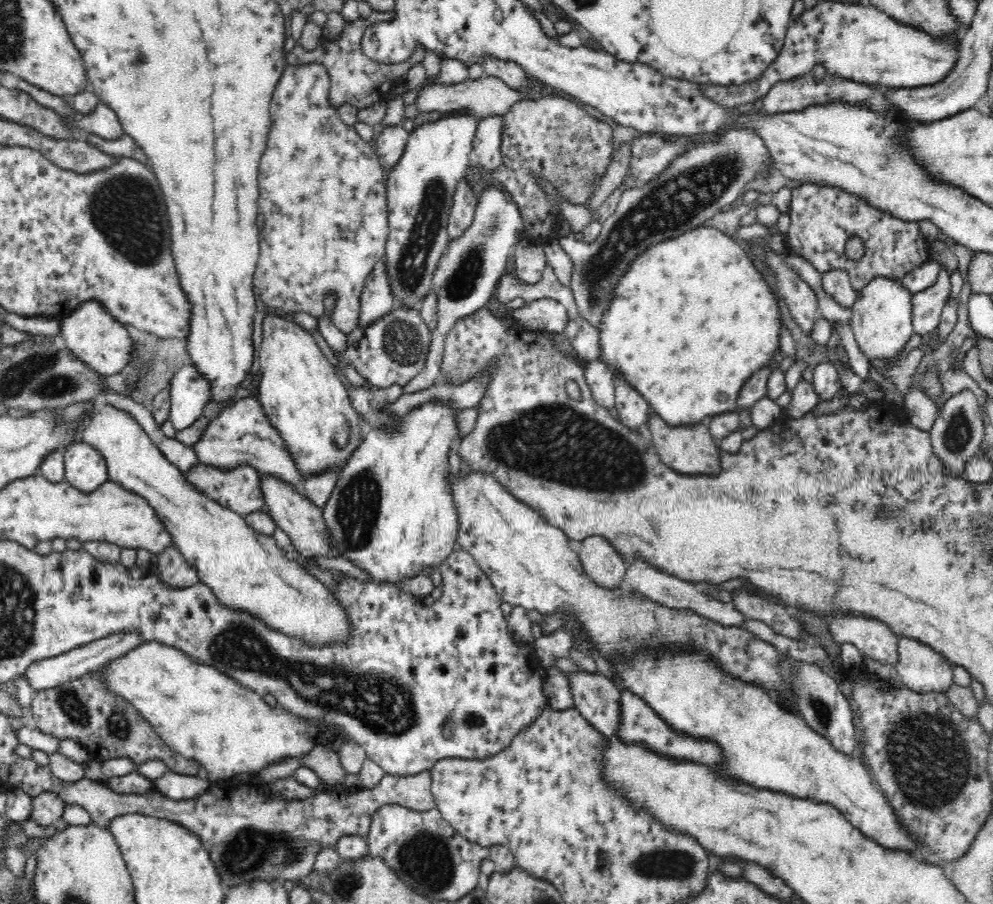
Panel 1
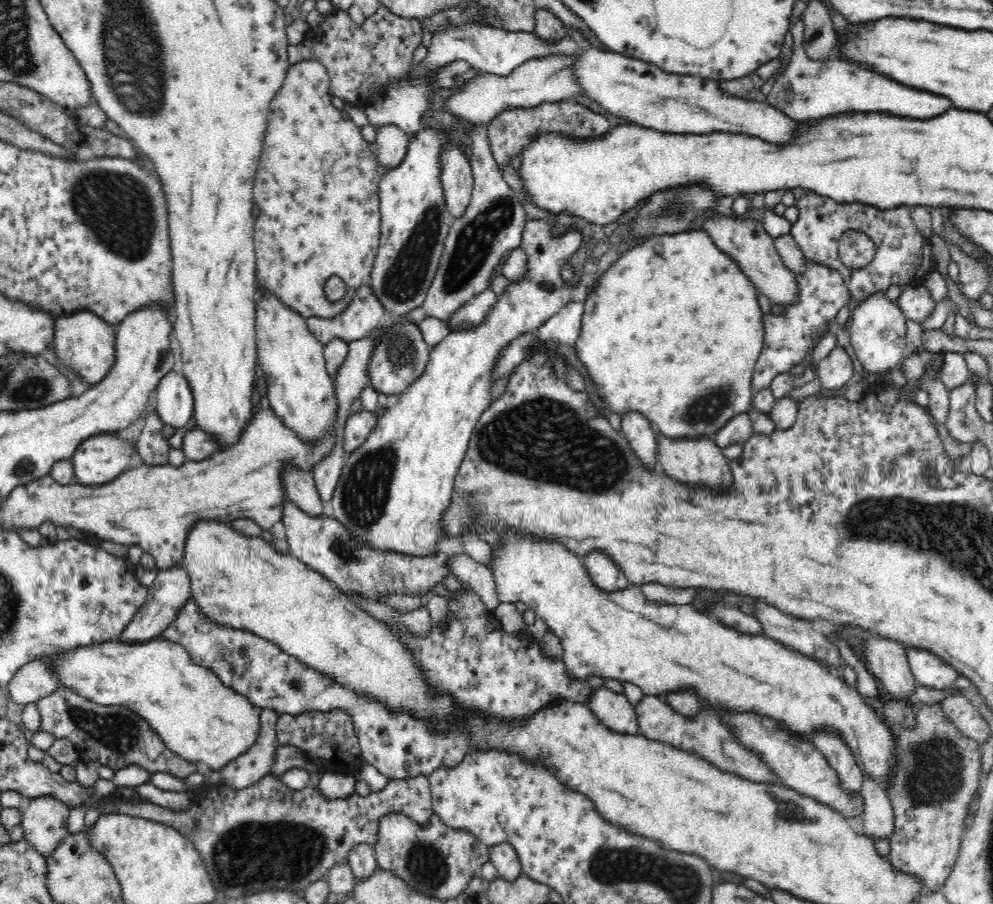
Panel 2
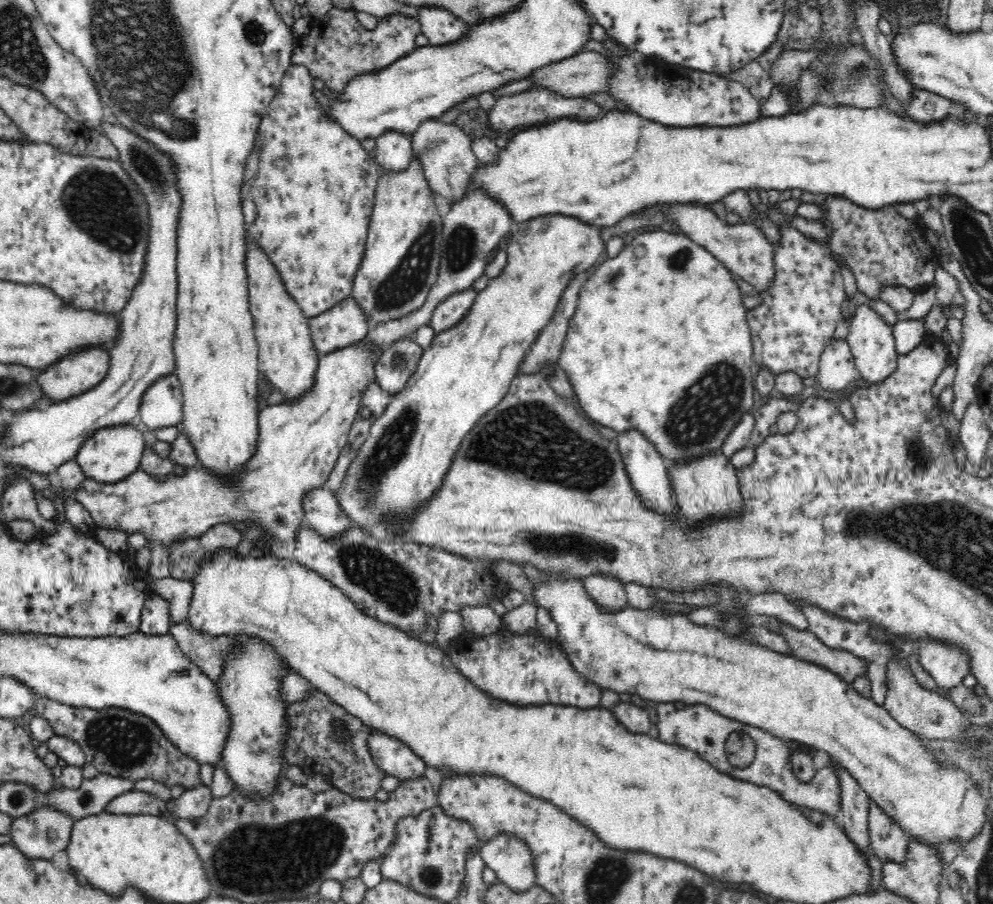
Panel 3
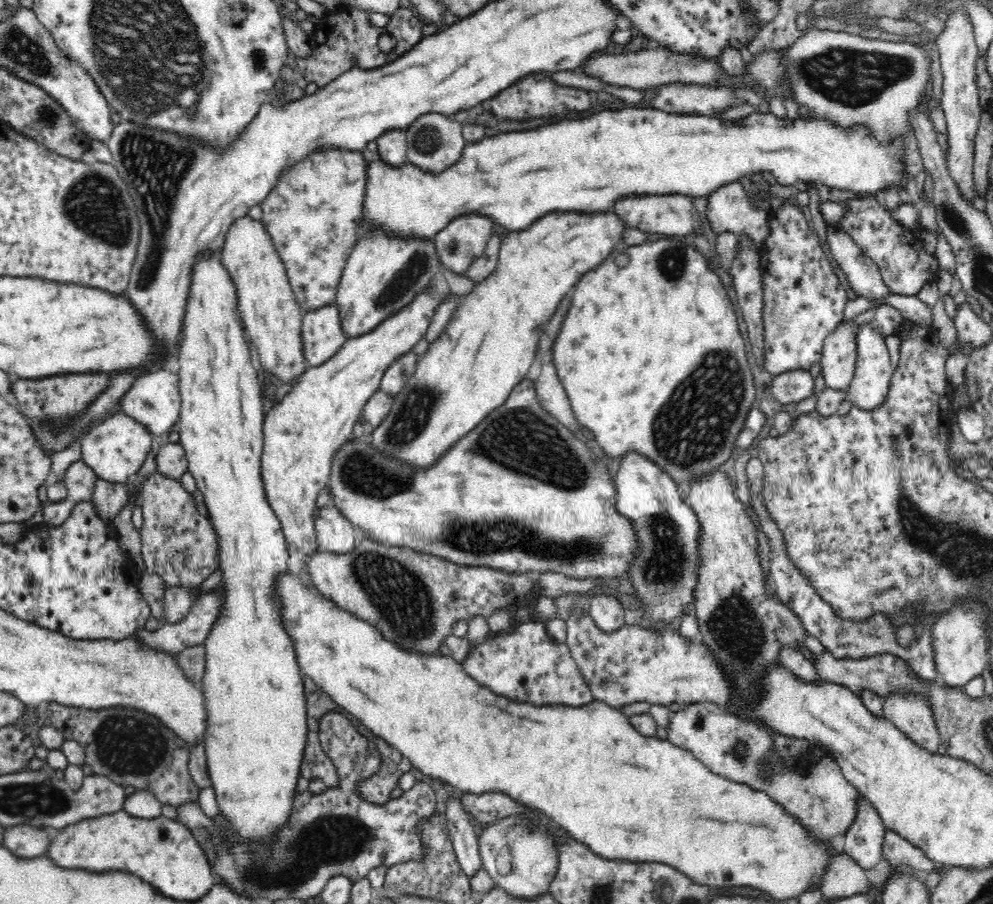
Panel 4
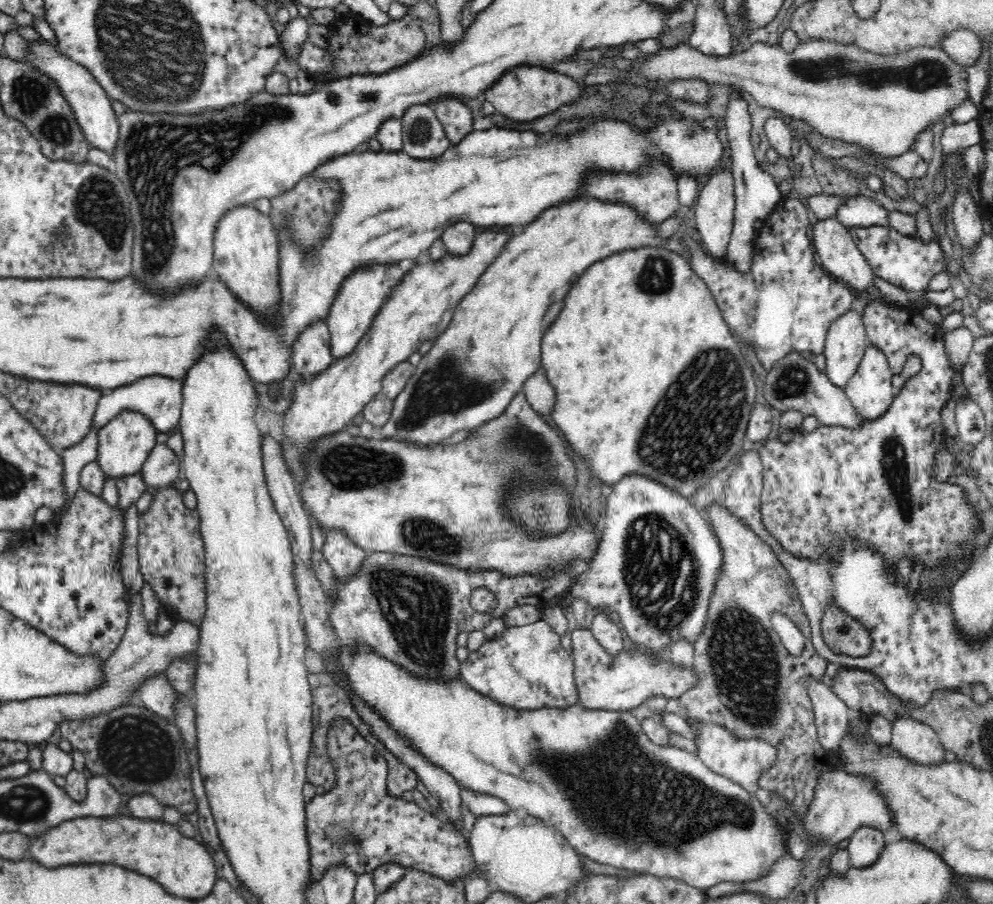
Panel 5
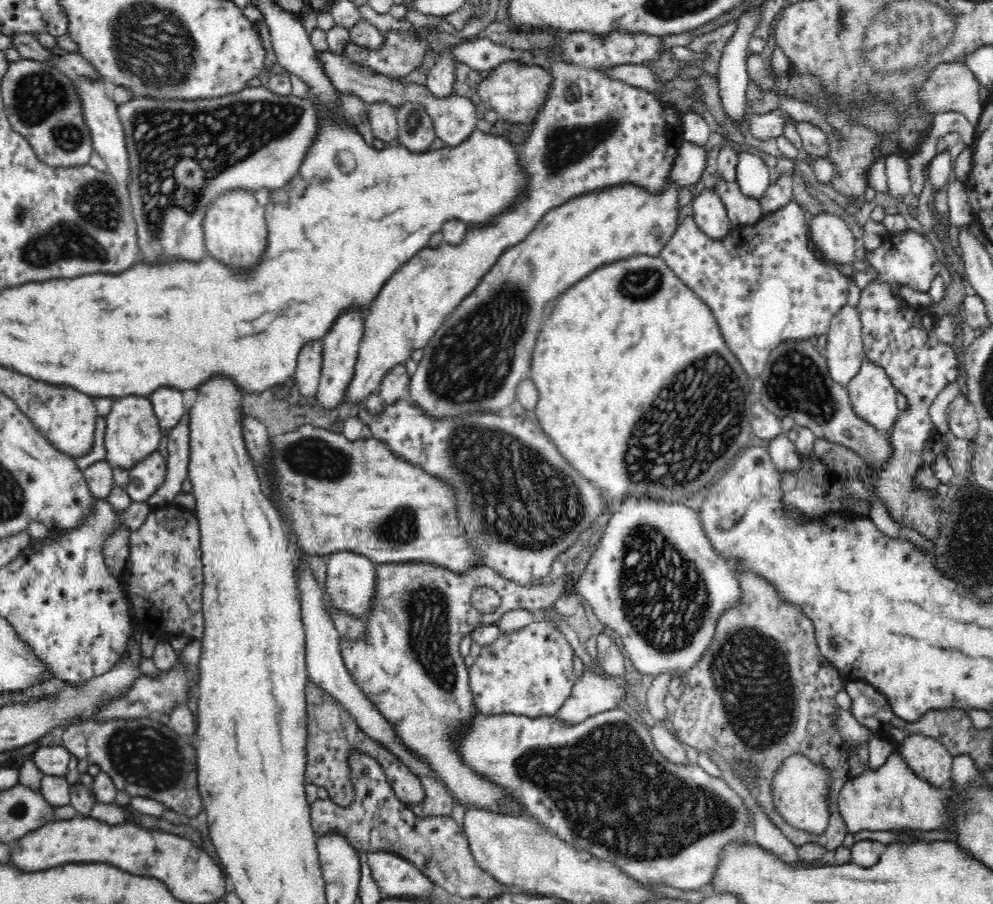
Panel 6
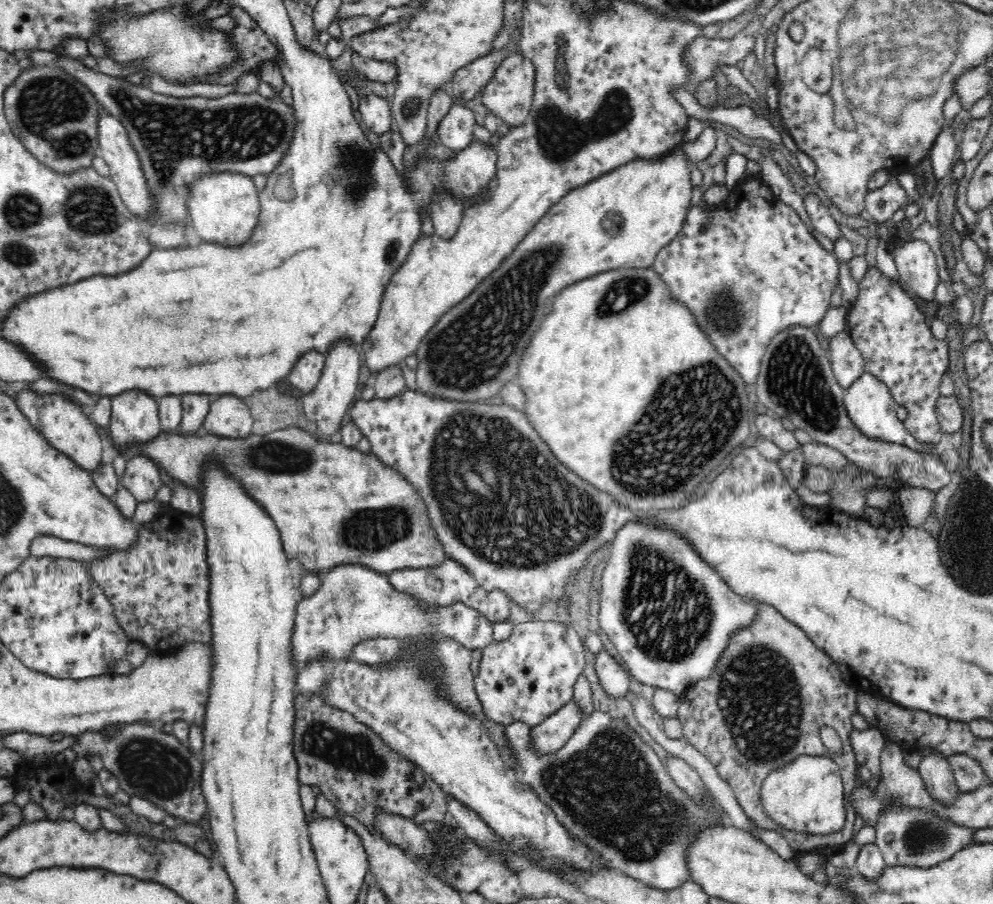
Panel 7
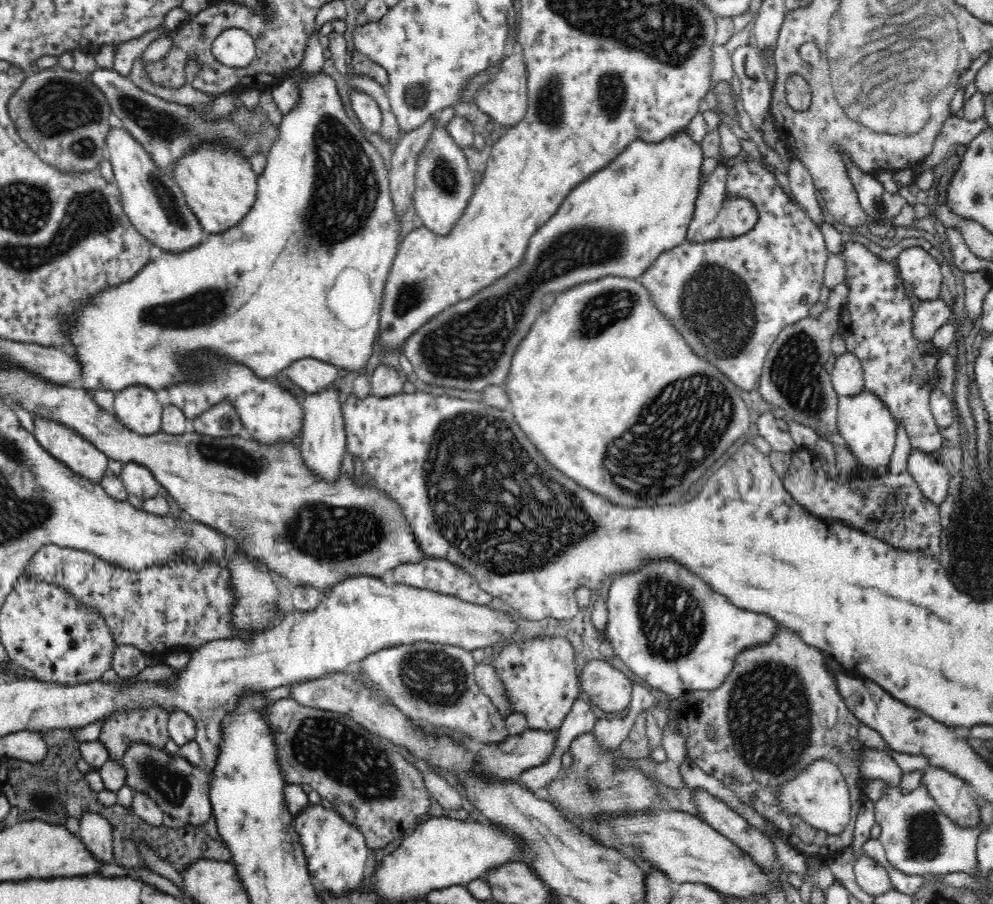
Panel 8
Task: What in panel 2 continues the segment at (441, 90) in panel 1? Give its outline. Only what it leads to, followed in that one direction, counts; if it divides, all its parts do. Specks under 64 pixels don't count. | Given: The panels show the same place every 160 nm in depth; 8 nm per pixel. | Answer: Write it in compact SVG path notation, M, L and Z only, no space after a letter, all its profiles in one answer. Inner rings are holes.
M546 56L530 59L512 70L508 76L496 76L486 73L485 76L478 76L464 79L464 84L454 90L444 100L446 111L459 116L468 126L486 125L494 120L498 114L510 110L510 108L528 108L540 106L546 102L558 102L561 100L574 100L575 96L581 94L573 76L571 76L571 62L573 56Z

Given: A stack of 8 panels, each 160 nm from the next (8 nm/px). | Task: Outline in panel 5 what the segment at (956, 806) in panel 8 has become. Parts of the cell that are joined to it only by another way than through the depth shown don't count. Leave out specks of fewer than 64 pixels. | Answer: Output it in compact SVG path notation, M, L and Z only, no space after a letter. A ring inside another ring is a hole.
M898 715L892 724L891 743L902 755L920 763L939 763L946 760L936 732L914 718Z

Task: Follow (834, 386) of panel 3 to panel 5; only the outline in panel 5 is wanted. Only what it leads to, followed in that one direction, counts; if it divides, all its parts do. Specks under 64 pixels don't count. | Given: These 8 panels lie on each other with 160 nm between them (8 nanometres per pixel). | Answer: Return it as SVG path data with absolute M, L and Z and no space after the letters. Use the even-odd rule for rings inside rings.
M850 310L830 324L825 338L825 374L832 384L844 388L856 373L869 340L862 316Z

